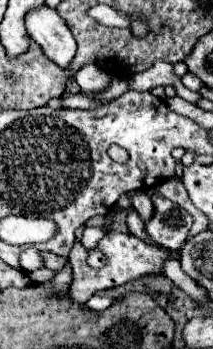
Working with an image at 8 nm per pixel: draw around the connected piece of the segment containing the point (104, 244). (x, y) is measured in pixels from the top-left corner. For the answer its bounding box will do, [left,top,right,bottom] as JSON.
[70,231,166,303]

